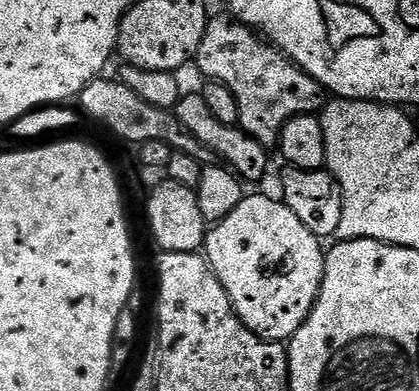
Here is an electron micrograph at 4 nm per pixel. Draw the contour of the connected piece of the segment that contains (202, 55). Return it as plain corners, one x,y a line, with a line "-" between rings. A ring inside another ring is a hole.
214,16
210,20
203,43
199,43
195,66
205,79
225,85
227,91
235,95
235,103
239,103
237,124
244,133
261,145
276,146
287,122
304,113
317,115
324,110
326,90
276,45
262,39
248,25
242,25
232,16
224,16

